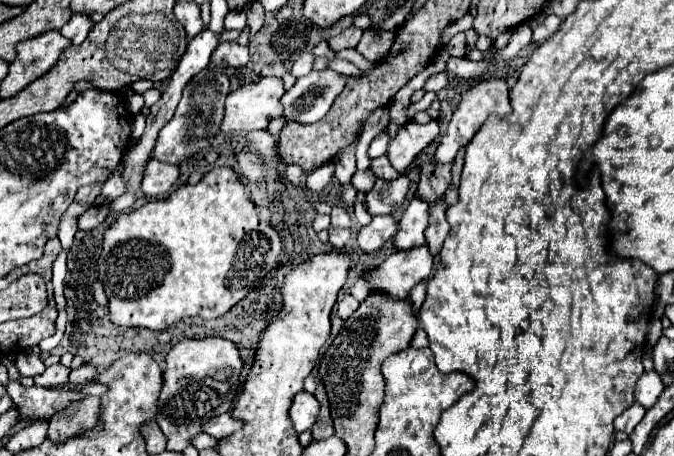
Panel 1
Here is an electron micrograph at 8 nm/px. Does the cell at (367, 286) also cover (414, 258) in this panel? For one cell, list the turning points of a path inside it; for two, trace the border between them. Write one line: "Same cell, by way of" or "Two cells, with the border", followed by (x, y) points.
Same cell, by way of (392, 273)

